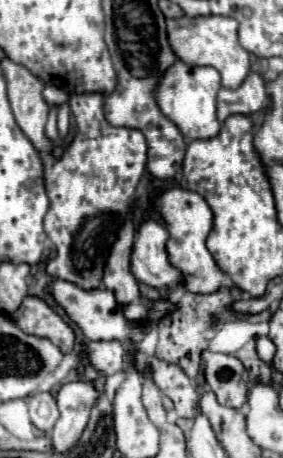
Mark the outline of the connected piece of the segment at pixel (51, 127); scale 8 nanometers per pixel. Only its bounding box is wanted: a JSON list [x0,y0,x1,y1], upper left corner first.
[45,107,59,140]

